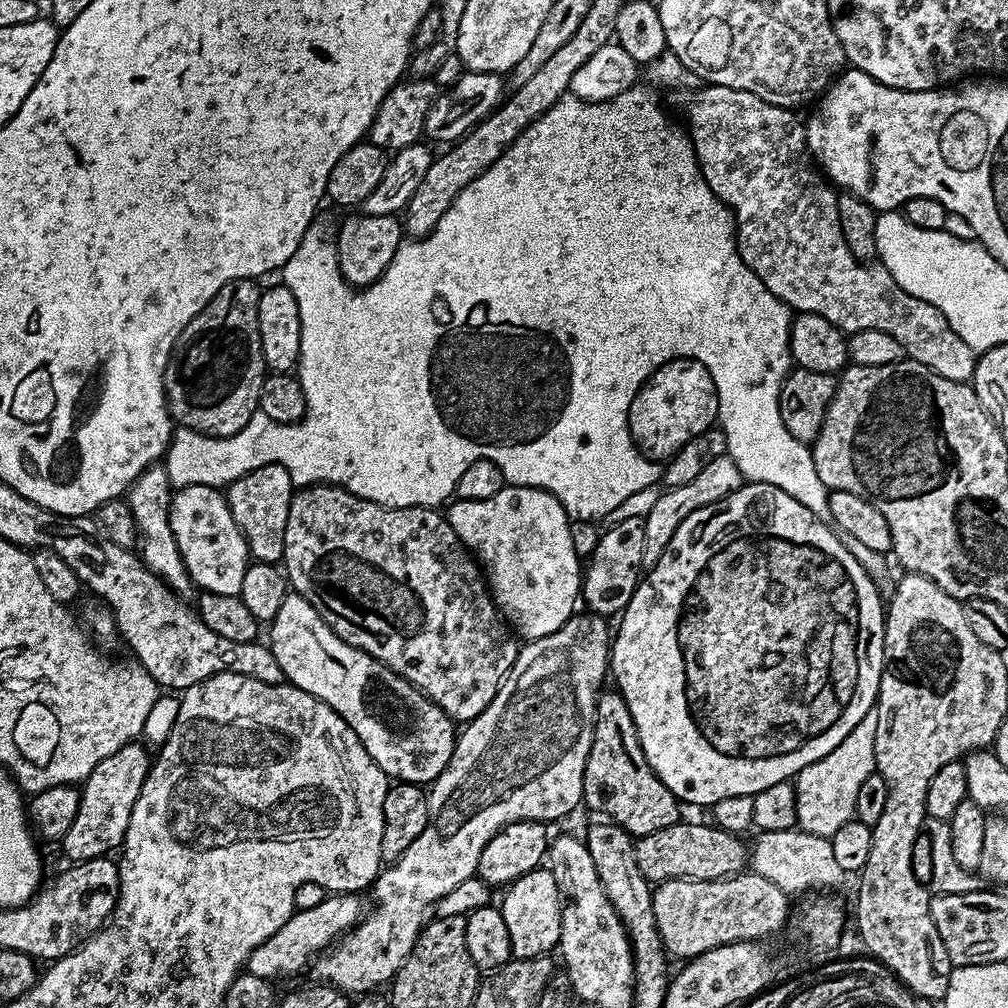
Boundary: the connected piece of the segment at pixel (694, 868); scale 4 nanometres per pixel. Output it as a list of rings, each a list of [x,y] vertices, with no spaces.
[[[681,822],[674,826],[666,826],[666,830],[654,830],[654,834],[646,834],[636,840],[634,858],[638,858],[638,870],[653,885],[664,880],[720,880],[724,876],[735,876],[745,871],[749,863],[749,845],[743,844],[741,837],[734,832],[727,832],[711,823],[687,824]]]

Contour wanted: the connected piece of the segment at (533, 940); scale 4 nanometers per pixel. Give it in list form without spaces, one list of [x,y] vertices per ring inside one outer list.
[[[541,866],[530,870],[522,878],[507,885],[504,904],[499,905],[502,918],[506,918],[506,931],[510,933],[510,946],[515,959],[549,955],[560,943],[560,891],[554,882],[552,869]]]

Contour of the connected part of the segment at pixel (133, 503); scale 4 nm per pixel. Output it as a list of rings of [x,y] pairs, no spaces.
[[[153,466],[144,469],[126,493],[128,511],[131,512],[138,533],[138,555],[144,565],[155,576],[159,576],[177,596],[188,598],[194,592],[194,585],[188,577],[186,566],[180,557],[178,546],[174,542],[174,534],[168,521],[168,507],[172,505],[173,489],[168,483],[168,473],[163,467]]]

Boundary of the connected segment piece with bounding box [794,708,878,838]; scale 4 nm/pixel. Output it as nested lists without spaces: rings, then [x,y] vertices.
[[[873,708],[846,738],[842,738],[842,742],[838,742],[838,746],[834,746],[834,750],[830,750],[830,754],[826,754],[826,758],[818,758],[818,762],[806,766],[794,777],[796,824],[800,830],[831,838],[835,832],[842,830],[842,826],[846,826],[848,820],[855,817],[858,790],[862,782],[866,782],[866,778],[870,778],[870,774],[876,771],[874,735],[877,733],[877,726],[878,712]]]

